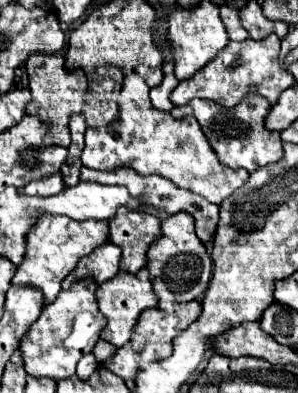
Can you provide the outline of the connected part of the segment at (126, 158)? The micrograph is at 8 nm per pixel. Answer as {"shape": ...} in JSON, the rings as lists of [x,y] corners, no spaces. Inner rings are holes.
{"shape":[[[129,73],[123,79],[123,87],[119,93],[119,119],[113,129],[87,129],[85,131],[85,149],[81,153],[81,161],[85,167],[99,169],[99,171],[111,171],[117,167],[131,167],[139,175],[161,175],[175,183],[181,189],[189,189],[207,201],[219,205],[225,197],[229,197],[237,187],[241,187],[247,181],[247,171],[233,171],[221,163],[217,163],[217,155],[209,151],[209,143],[205,141],[205,135],[201,127],[197,127],[197,119],[193,117],[183,117],[175,119],[171,113],[157,111],[151,105],[149,99],[149,87],[137,73]]]}

